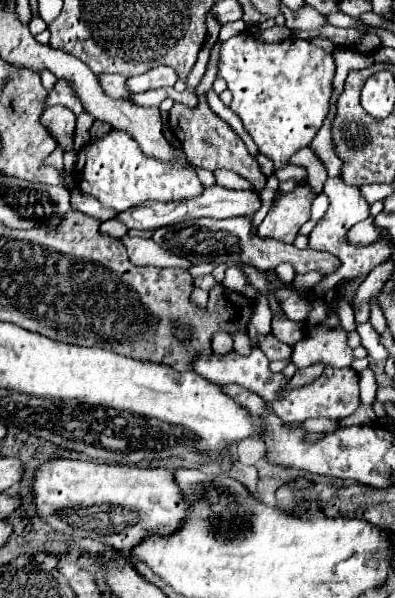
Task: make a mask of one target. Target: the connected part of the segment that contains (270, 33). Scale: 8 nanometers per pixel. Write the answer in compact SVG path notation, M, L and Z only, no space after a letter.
M274 25L272 29L262 31L262 33L260 33L260 39L274 43L274 41L282 41L282 39L286 39L286 37L290 37L290 35L292 35L292 33L288 31L288 27L278 27L278 25Z

